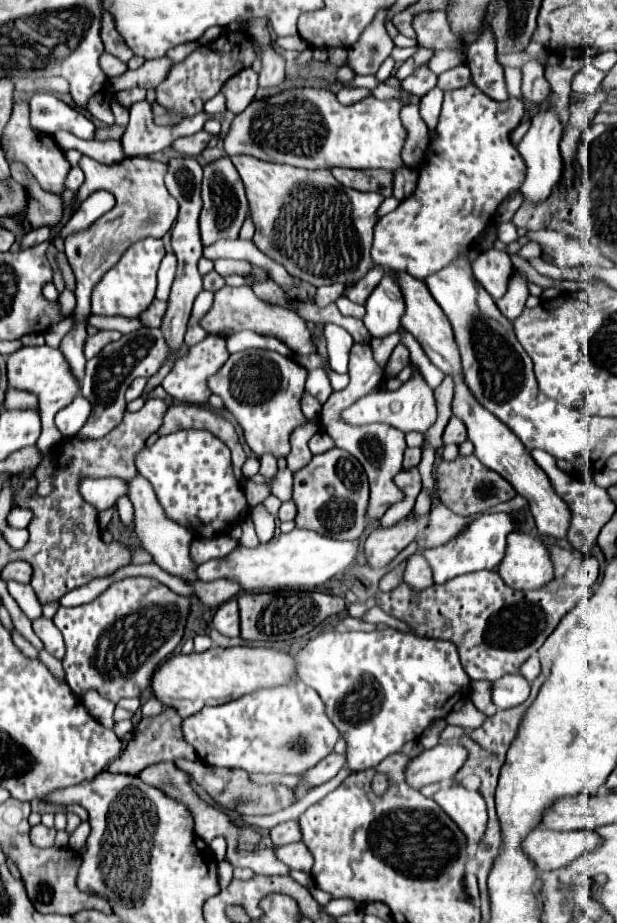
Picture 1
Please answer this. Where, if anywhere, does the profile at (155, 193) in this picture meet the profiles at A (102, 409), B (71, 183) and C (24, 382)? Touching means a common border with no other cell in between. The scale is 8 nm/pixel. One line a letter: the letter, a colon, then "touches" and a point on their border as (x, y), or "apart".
A: touches (84, 370)
B: touches (84, 176)
C: touches (68, 366)

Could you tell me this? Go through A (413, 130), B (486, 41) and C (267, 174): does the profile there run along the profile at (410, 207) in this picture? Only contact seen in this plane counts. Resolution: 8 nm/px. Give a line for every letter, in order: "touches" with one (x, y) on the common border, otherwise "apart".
A: touches (425, 154)
B: touches (487, 95)
C: touches (372, 242)

